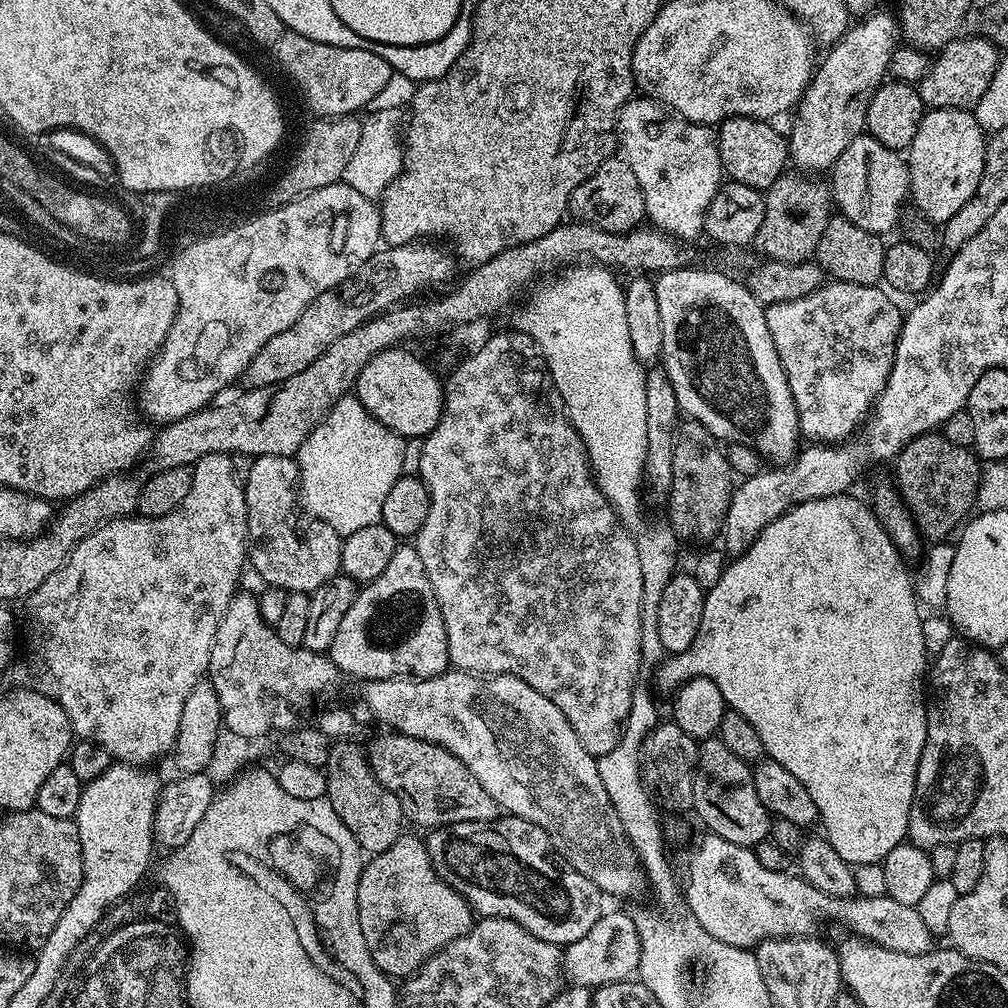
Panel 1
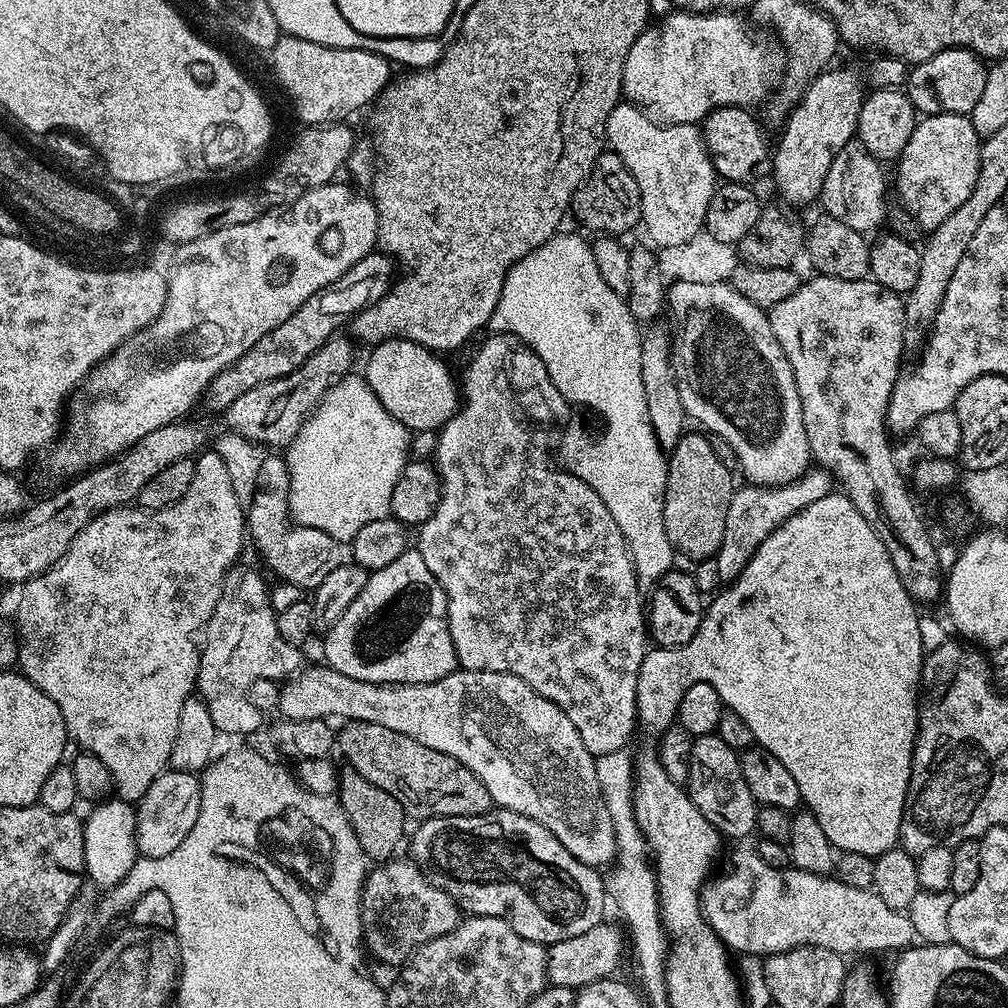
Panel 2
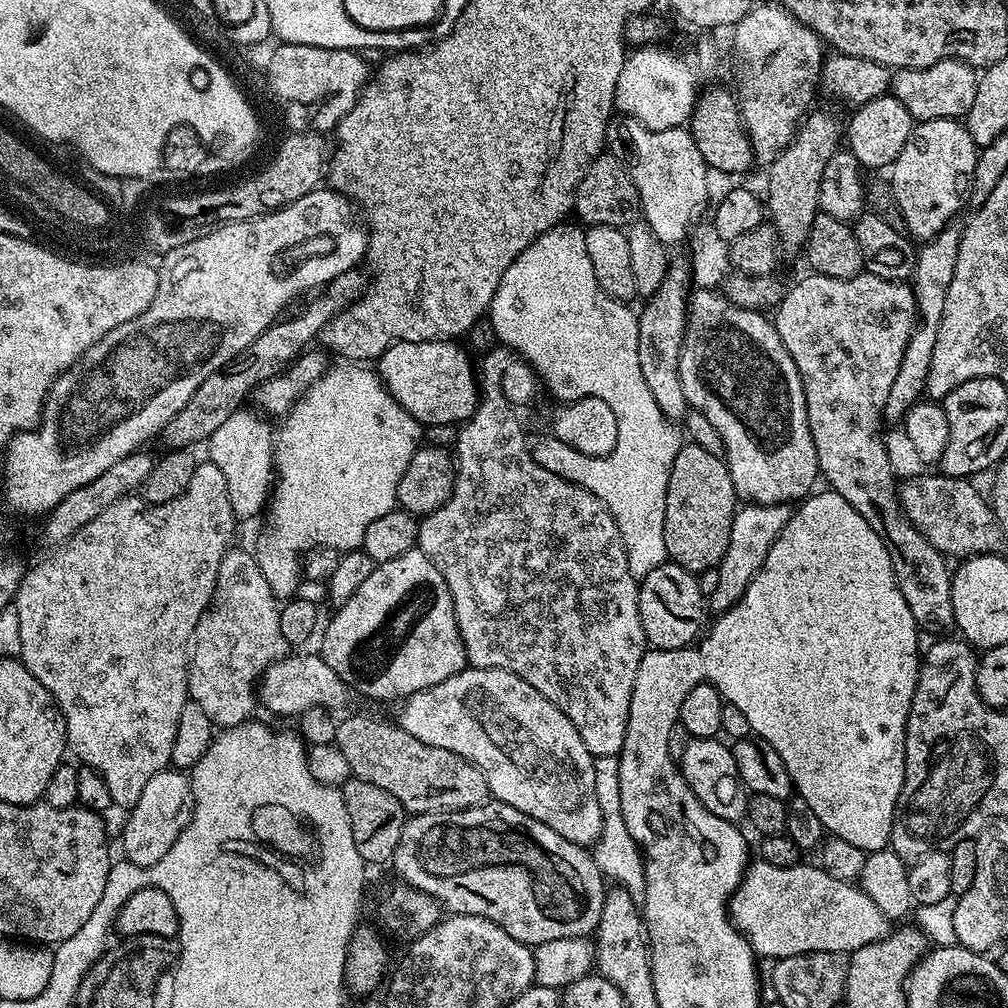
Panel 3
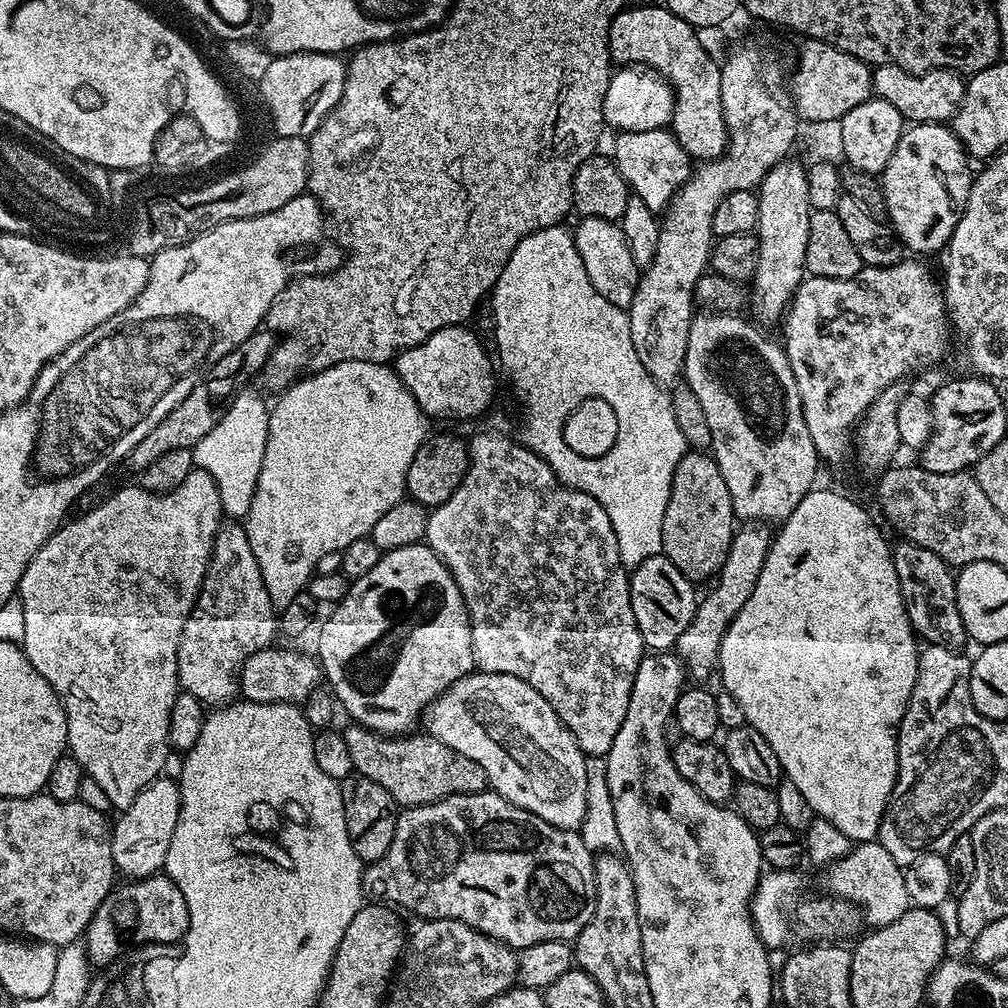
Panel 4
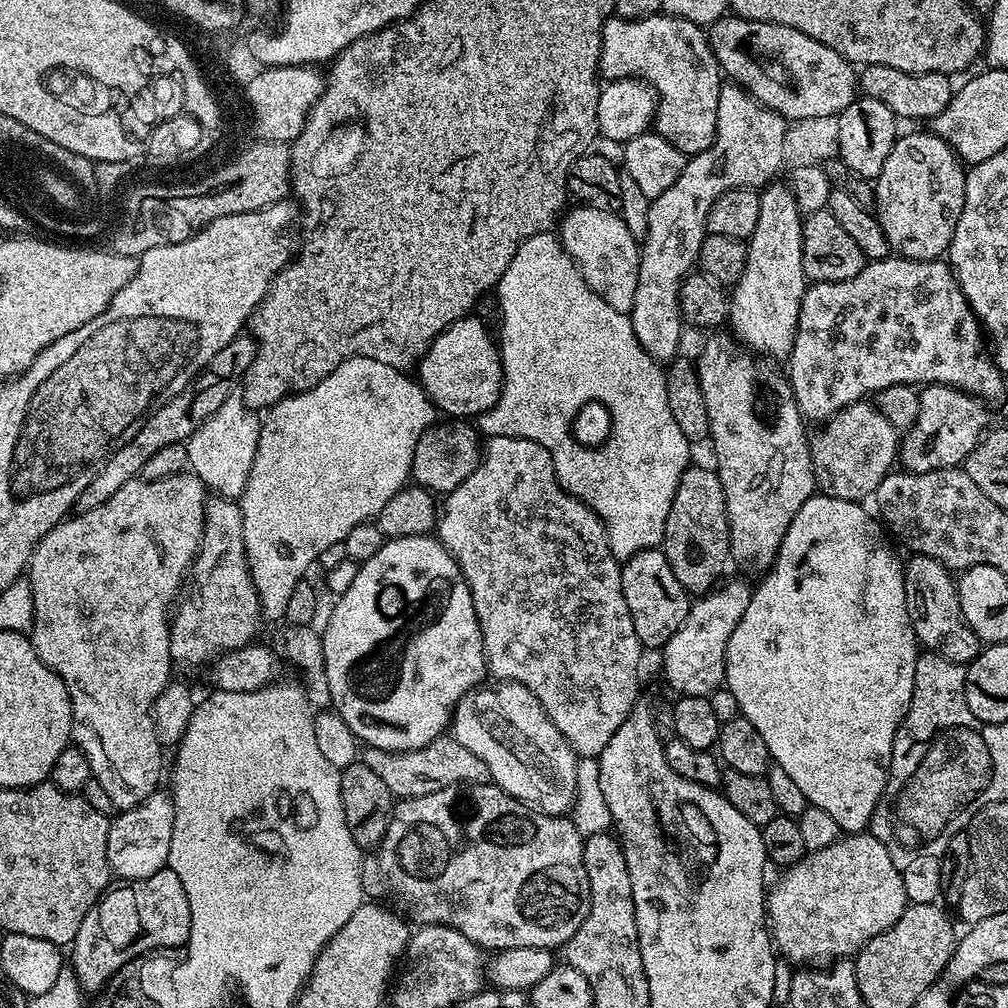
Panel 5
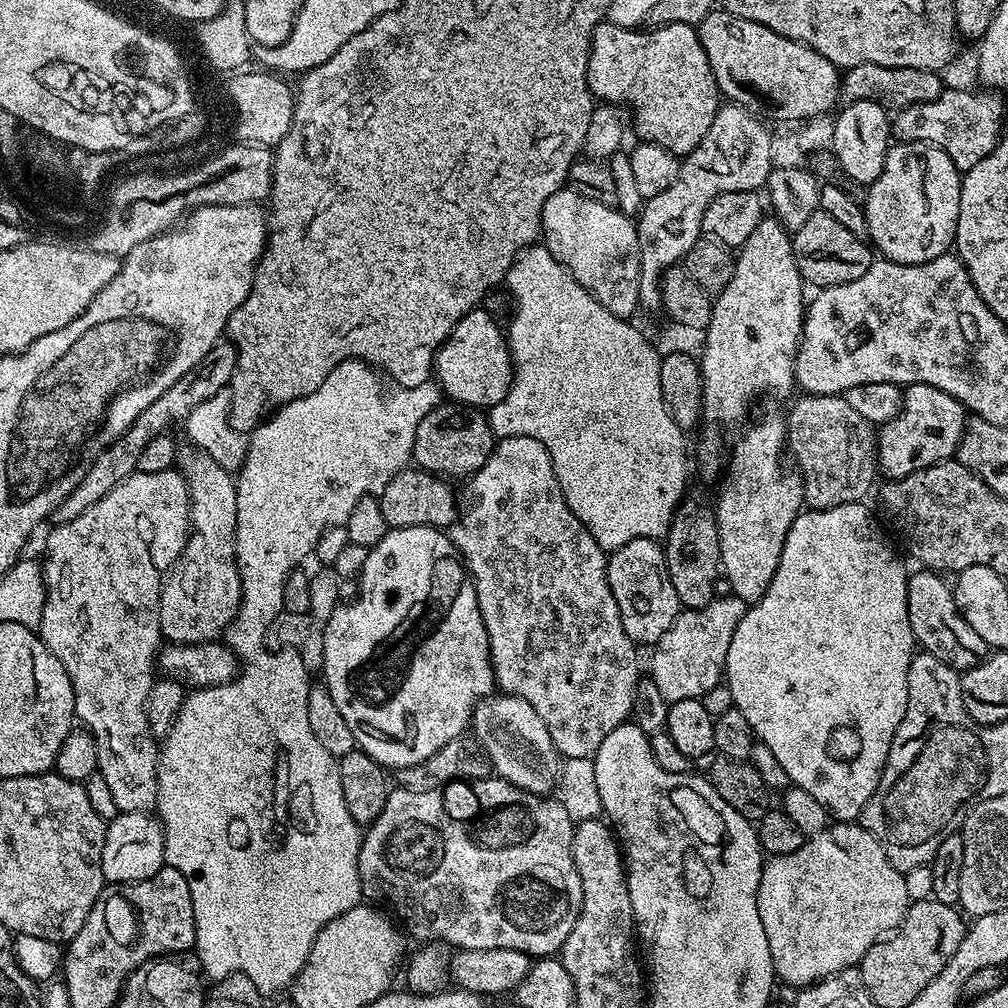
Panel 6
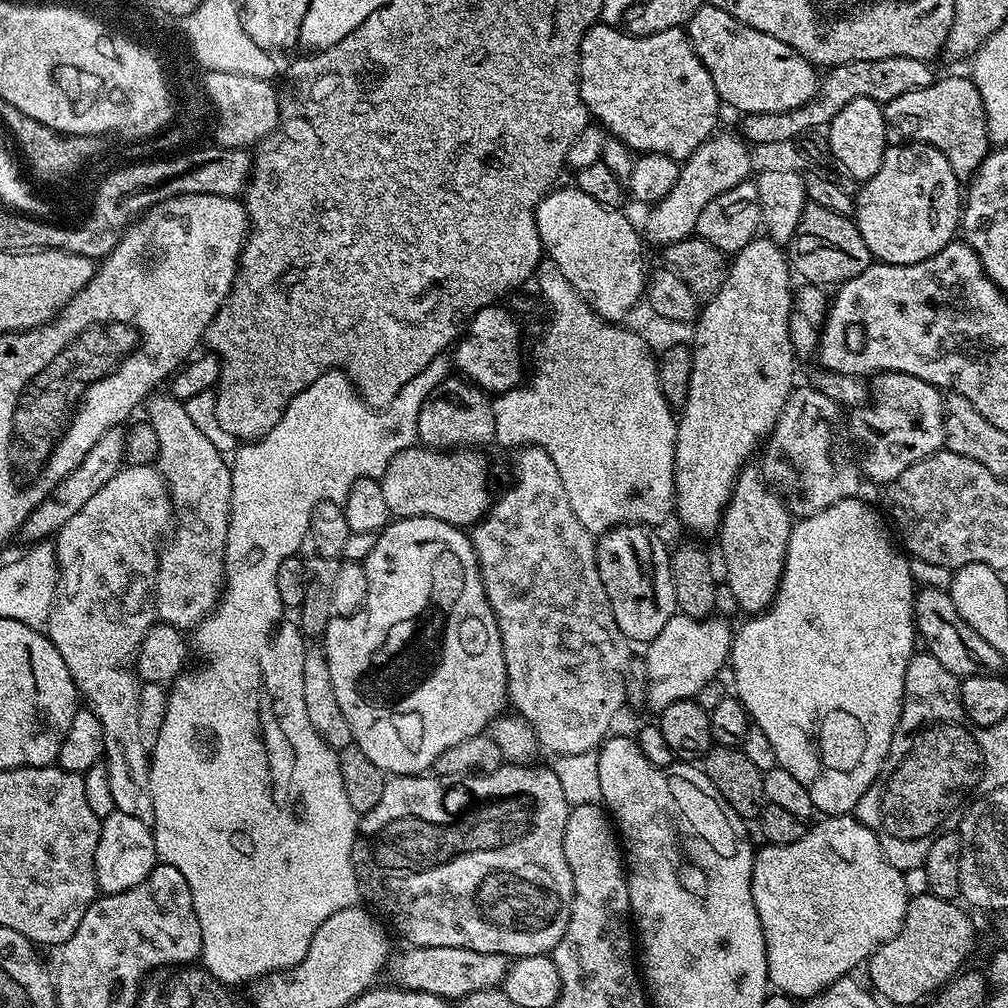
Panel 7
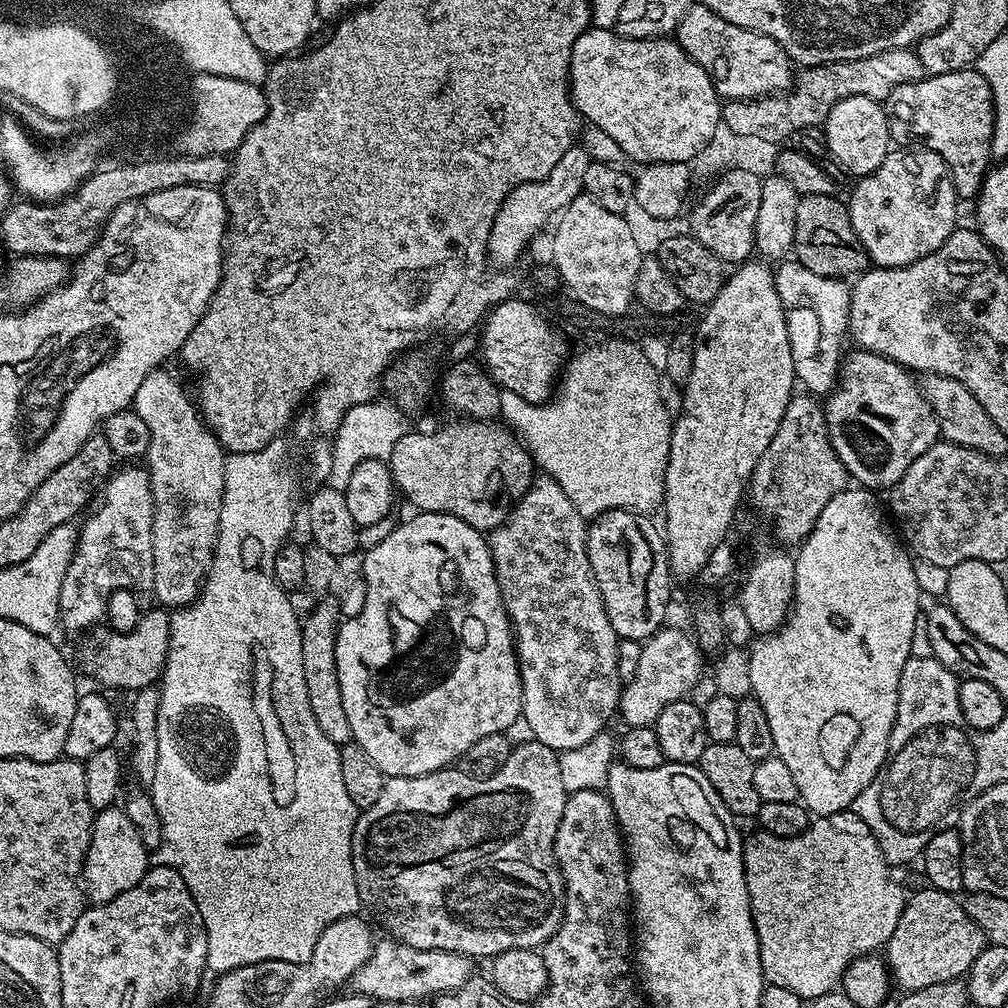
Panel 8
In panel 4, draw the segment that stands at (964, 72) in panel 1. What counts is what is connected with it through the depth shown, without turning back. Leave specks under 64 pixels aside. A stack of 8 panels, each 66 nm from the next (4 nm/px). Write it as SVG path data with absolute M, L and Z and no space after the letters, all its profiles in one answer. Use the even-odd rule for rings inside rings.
M877 64L872 68L872 91L875 99L890 102L890 106L894 106L894 110L898 110L898 114L902 114L905 121L912 124L943 124L951 121L960 109L965 83L965 77L961 73L953 72L951 68L939 68L929 72L907 72L902 70L902 66L893 64Z

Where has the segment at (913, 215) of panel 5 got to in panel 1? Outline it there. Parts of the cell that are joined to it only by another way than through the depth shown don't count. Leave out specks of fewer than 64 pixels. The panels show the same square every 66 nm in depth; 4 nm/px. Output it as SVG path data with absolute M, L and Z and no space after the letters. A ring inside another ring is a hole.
M933 108L925 111L922 122L918 126L918 134L914 134L914 142L906 150L906 159L908 162L908 191L910 193L911 203L916 203L916 208L928 220L933 220L936 226L943 226L950 218L954 218L954 214L958 214L958 210L962 210L962 206L966 206L966 202L970 202L970 198L974 198L974 194L978 190L978 178L982 178L982 166L984 165L984 146L986 143L986 134L978 126L975 115L971 111L962 108Z

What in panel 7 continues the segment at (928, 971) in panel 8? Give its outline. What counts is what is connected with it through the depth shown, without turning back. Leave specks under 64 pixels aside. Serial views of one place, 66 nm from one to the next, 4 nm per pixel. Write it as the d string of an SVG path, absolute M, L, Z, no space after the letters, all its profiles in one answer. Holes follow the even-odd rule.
M913 895L909 899L902 930L866 961L871 987L892 1004L916 1004L923 996L931 997L943 988L965 967L964 959L971 954L972 943L976 940L972 920L959 903L923 895Z

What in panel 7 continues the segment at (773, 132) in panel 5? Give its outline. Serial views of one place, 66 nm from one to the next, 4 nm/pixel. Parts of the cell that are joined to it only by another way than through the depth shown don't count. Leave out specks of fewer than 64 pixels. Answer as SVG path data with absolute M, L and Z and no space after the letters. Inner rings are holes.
M717 131L708 140L694 150L694 154L683 161L678 182L657 204L651 205L648 216L648 236L657 246L673 244L686 239L696 231L698 214L706 210L706 202L714 202L718 194L734 186L745 183L753 175L754 169L749 160L750 148L735 131Z

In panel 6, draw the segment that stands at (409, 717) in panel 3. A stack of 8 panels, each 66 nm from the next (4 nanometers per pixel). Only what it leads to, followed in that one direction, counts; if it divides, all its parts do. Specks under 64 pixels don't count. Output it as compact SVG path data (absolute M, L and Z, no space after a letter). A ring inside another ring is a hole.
M493 694L476 705L472 712L471 735L490 758L495 775L536 796L547 797L560 782L562 757L538 718L534 706L517 696Z

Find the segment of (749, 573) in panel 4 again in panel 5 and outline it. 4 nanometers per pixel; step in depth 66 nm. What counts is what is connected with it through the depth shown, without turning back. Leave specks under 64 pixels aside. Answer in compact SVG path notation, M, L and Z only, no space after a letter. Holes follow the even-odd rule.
M744 580L723 584L697 599L700 601L689 607L680 629L664 643L664 676L676 694L709 697L725 683L724 663L730 634L734 634L734 626L738 626L742 614L746 614L746 606L750 606L753 585Z

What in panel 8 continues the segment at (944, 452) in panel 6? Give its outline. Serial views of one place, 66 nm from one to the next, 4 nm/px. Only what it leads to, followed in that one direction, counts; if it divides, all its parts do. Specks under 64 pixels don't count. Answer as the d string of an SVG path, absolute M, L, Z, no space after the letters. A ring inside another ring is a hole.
M852 350L849 356L847 353L843 357L839 365L839 383L827 397L824 417L828 423L828 433L834 450L844 463L849 477L857 485L869 490L891 488L898 482L898 478L902 478L902 474L906 474L910 462L926 454L926 450L930 450L930 446L937 443L940 436L940 423L937 422L926 398L920 393L913 373L901 364L879 356L877 352Z

